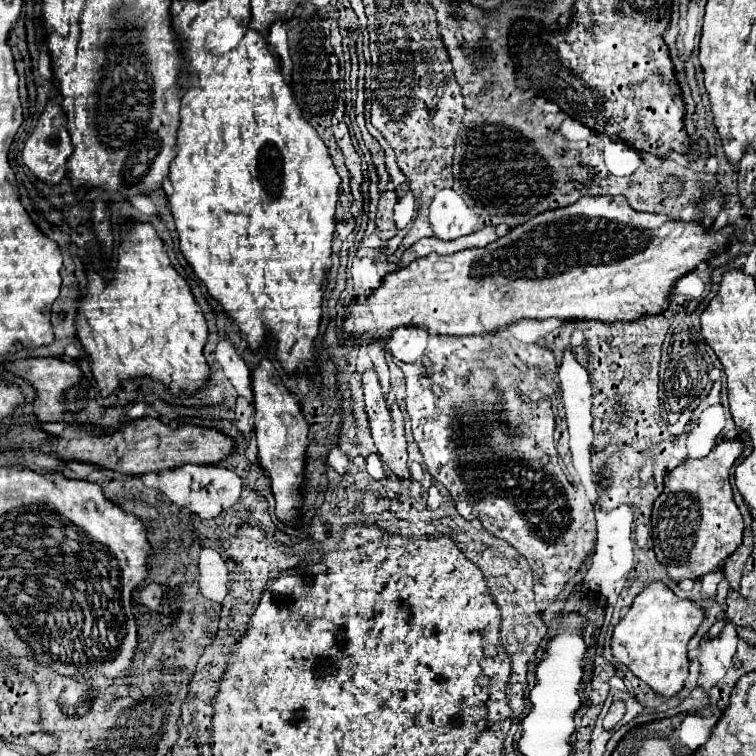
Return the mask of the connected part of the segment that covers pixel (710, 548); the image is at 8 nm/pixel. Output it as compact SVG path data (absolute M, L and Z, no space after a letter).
M725 440L715 446L705 458L685 460L671 470L665 480L665 490L653 504L653 546L657 560L667 568L669 578L699 580L717 570L731 556L743 538L743 518L733 500L729 470L743 452L739 440Z

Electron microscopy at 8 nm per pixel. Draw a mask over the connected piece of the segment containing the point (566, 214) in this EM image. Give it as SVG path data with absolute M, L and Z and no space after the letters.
M581 196L575 204L569 204L565 208L555 208L555 210L547 210L543 214L537 214L535 218L531 218L529 222L511 228L509 234L505 234L503 238L495 240L493 244L485 246L485 248L467 248L449 256L441 256L441 254L429 254L425 258L419 258L415 262L411 262L407 268L399 268L395 272L389 272L381 286L373 290L371 296L367 296L363 302L359 302L357 298L353 298L351 302L345 304L345 320L343 320L343 334L345 338L355 338L355 336L363 336L369 334L371 338L379 340L379 338L387 338L395 328L399 326L421 326L427 332L433 334L447 334L447 336L455 336L455 338L463 338L463 336L485 336L485 334L493 334L503 326L509 326L517 320L529 320L529 318L565 318L565 320L603 320L603 322L615 322L615 320L633 320L639 318L643 314L659 314L667 308L667 300L669 300L669 290L671 286L689 270L697 268L699 262L707 260L713 252L719 252L727 240L729 234L733 232L733 228L721 228L717 232L711 232L707 228L703 228L699 222L681 222L681 220L671 220L663 214L649 214L649 212L637 212L629 206L625 196Z

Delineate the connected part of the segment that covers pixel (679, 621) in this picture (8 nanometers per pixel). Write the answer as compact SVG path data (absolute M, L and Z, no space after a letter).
M651 582L635 596L629 612L615 626L611 636L613 658L649 684L655 694L675 696L689 674L687 644L701 622L703 610L695 602L677 598L663 582Z

